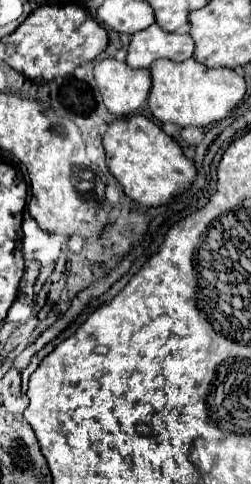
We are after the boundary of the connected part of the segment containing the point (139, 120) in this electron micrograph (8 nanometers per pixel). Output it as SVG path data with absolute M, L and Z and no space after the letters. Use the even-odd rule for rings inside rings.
M127 115L115 119L103 135L103 145L107 153L109 171L121 183L125 195L141 205L165 205L175 195L187 191L197 179L193 159L185 157L179 143L143 115Z

